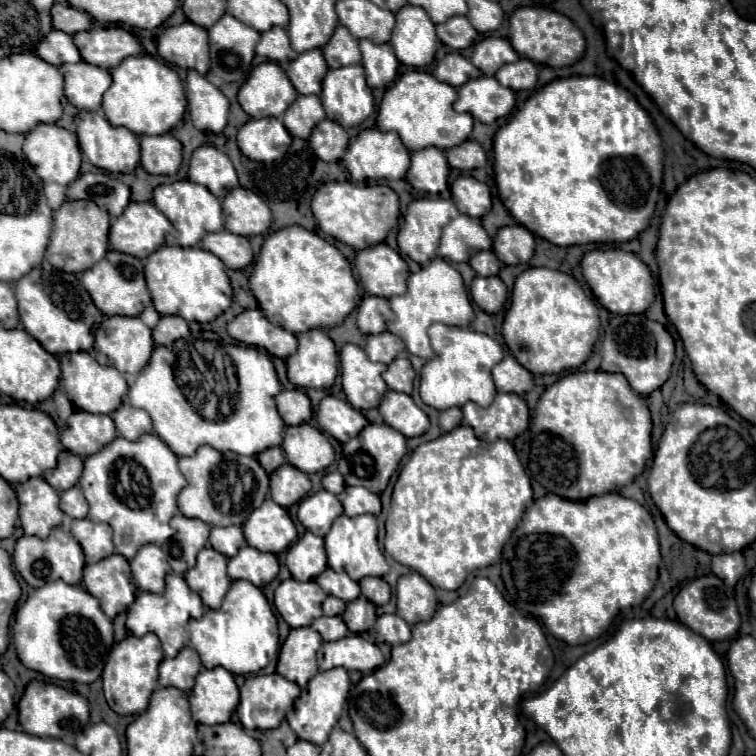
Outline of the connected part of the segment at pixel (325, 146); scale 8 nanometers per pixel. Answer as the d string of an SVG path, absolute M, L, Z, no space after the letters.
M322 120L312 130L310 146L320 160L338 162L348 148L348 134L340 124L336 124L332 120Z

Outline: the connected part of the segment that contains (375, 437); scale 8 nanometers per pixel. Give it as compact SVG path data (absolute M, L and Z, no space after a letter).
M368 424L356 438L342 446L342 460L338 462L338 470L346 478L348 486L364 486L370 492L382 494L404 454L406 438L400 432L388 424Z

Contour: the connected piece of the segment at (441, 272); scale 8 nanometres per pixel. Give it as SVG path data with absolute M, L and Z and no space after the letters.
M430 260L426 266L422 266L420 272L410 274L408 292L404 296L392 296L390 308L394 320L388 322L388 332L400 336L410 354L416 354L426 360L432 358L432 346L428 338L430 324L442 322L452 326L468 326L474 320L474 310L466 296L462 276L446 260Z

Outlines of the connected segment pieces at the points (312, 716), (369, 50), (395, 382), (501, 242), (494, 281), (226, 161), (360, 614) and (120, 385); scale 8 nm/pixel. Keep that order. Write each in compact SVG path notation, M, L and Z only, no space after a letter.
M332 668L328 672L318 672L314 676L314 680L308 682L306 696L298 698L294 702L294 710L292 710L294 718L286 718L290 728L298 734L300 740L322 746L328 740L330 730L336 726L336 722L340 718L340 712L342 712L342 706L344 706L348 692L350 692L350 678L344 668Z
M360 40L362 66L366 70L366 82L370 88L388 86L398 74L398 60L390 44L374 44L372 40Z
M404 354L404 356L398 356L392 364L388 364L388 370L384 372L384 382L394 392L410 394L412 386L414 386L414 376L416 376L416 372Z
M520 224L504 226L494 238L492 252L506 266L528 262L534 254L534 236Z
M498 276L490 278L474 278L470 284L470 294L474 304L484 310L486 314L496 314L504 308L508 298L508 288Z
M200 146L194 150L188 178L206 186L216 198L224 198L238 186L238 176L230 158L214 146Z
M364 596L352 600L352 604L346 604L346 612L342 614L346 626L350 632L358 634L362 630L370 630L376 622L376 606L368 600L364 600Z
M88 352L62 354L60 368L62 368L62 386L66 390L66 396L78 410L92 414L112 414L126 398L128 384L122 372L118 372L114 366L98 364L96 358Z

